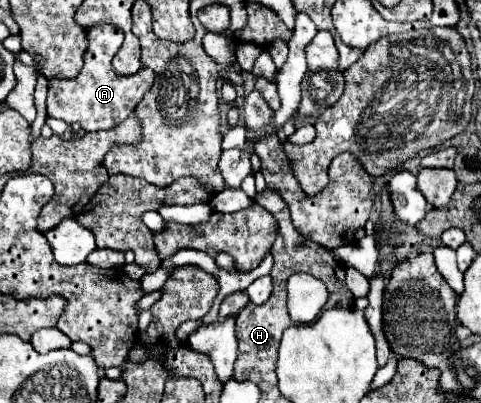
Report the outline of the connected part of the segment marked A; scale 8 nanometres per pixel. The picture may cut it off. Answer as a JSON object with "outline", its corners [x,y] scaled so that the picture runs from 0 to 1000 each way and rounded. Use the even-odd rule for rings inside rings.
{"outline":[[[204,57],[187,67],[179,87],[187,117],[179,127],[175,171],[162,181],[162,191],[141,201],[108,196],[100,206],[100,285],[137,305],[164,305],[181,328],[227,323],[258,300],[266,280],[287,261],[287,251],[320,201],[320,176],[295,166],[270,191],[237,181],[231,149],[256,107],[258,84],[235,62]]]}

